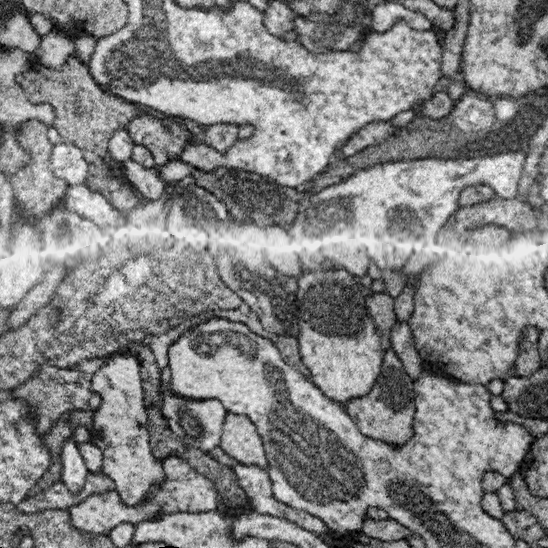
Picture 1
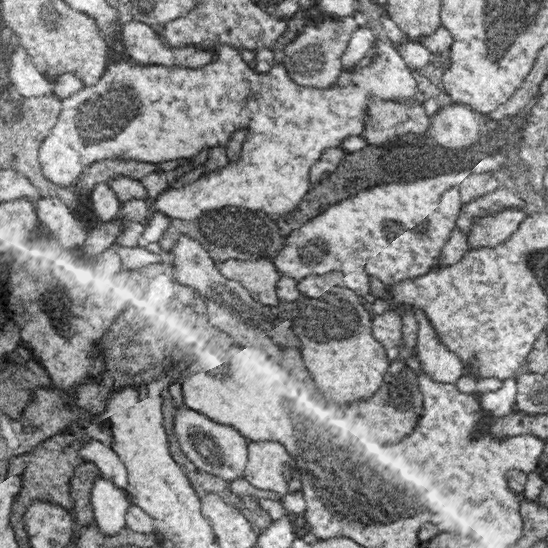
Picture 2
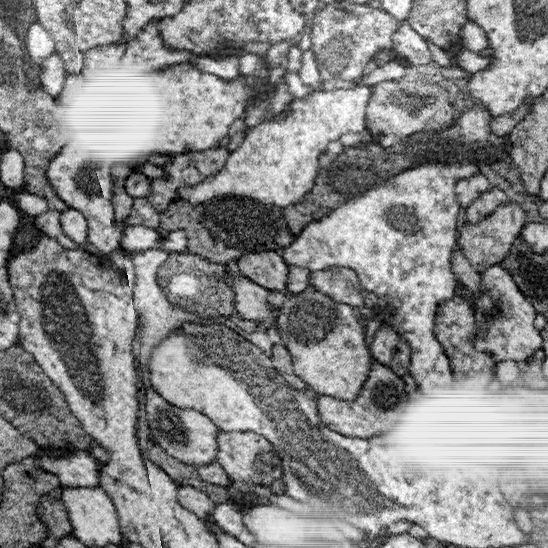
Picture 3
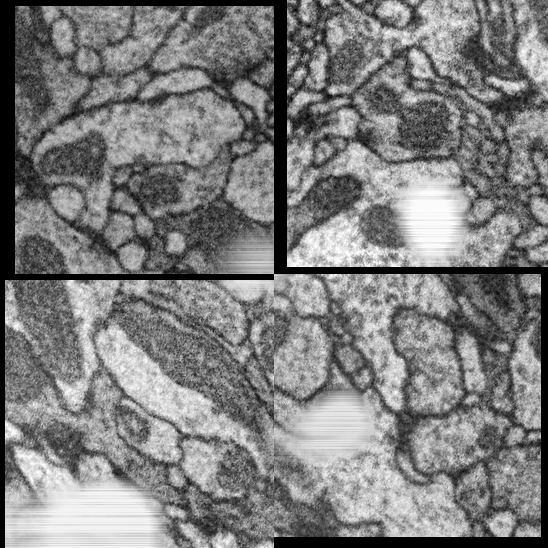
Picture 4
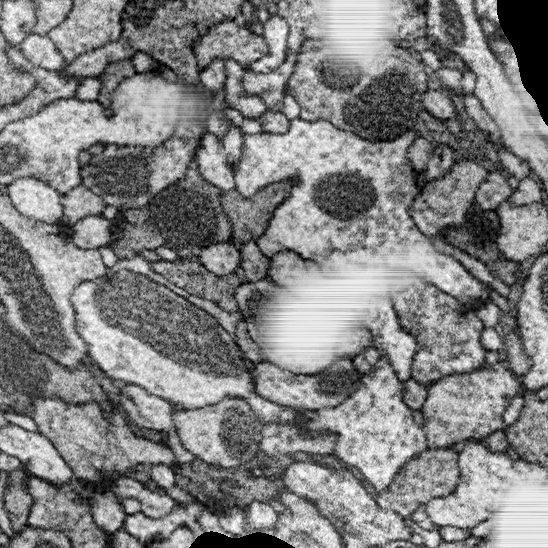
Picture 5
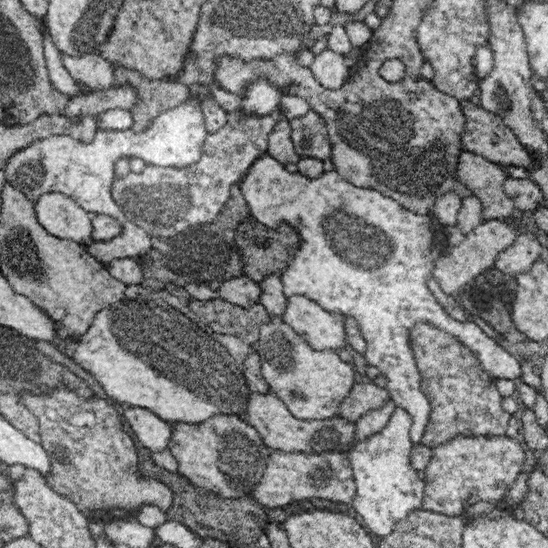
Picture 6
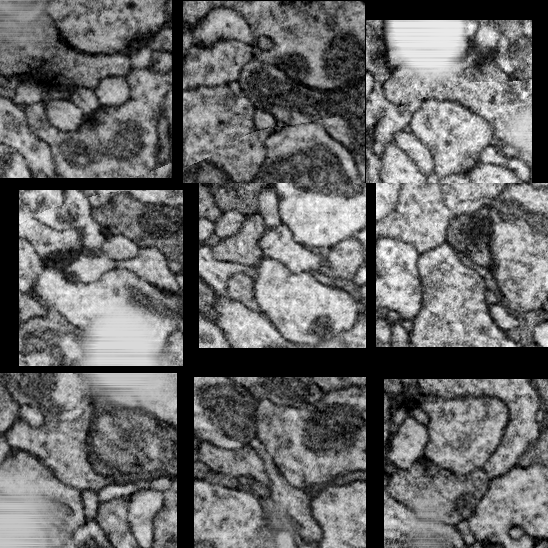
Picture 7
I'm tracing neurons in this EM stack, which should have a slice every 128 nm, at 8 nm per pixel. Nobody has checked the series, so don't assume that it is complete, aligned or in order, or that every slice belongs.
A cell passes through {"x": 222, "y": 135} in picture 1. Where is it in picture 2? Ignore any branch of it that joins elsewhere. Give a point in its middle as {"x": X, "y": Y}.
{"x": 218, "y": 159}

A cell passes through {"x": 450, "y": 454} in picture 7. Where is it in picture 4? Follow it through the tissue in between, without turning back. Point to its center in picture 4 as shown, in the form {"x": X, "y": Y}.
{"x": 451, "y": 444}

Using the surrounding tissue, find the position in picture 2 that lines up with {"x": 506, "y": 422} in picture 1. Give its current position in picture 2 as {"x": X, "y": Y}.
{"x": 524, "y": 419}

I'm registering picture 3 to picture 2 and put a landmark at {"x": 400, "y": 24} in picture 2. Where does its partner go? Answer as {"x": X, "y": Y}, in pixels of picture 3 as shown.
{"x": 423, "y": 20}

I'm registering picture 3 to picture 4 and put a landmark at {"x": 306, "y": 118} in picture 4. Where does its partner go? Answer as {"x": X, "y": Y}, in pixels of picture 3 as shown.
{"x": 303, "y": 109}

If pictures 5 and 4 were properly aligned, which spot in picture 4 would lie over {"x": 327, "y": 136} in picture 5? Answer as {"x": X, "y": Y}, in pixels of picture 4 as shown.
{"x": 361, "y": 162}

